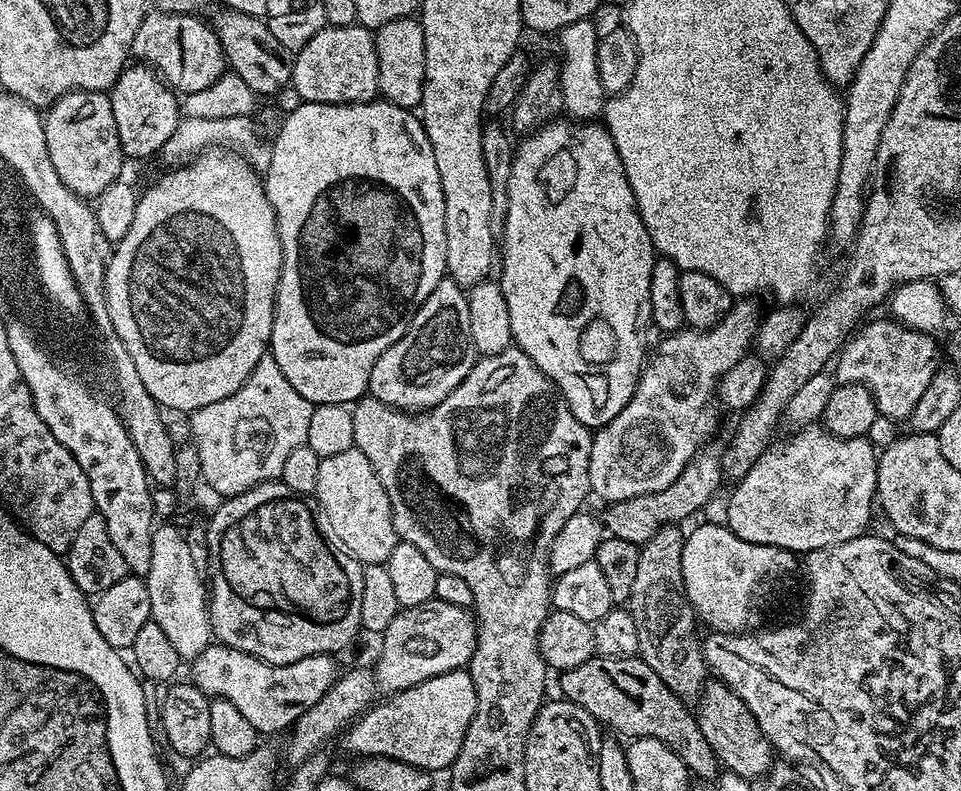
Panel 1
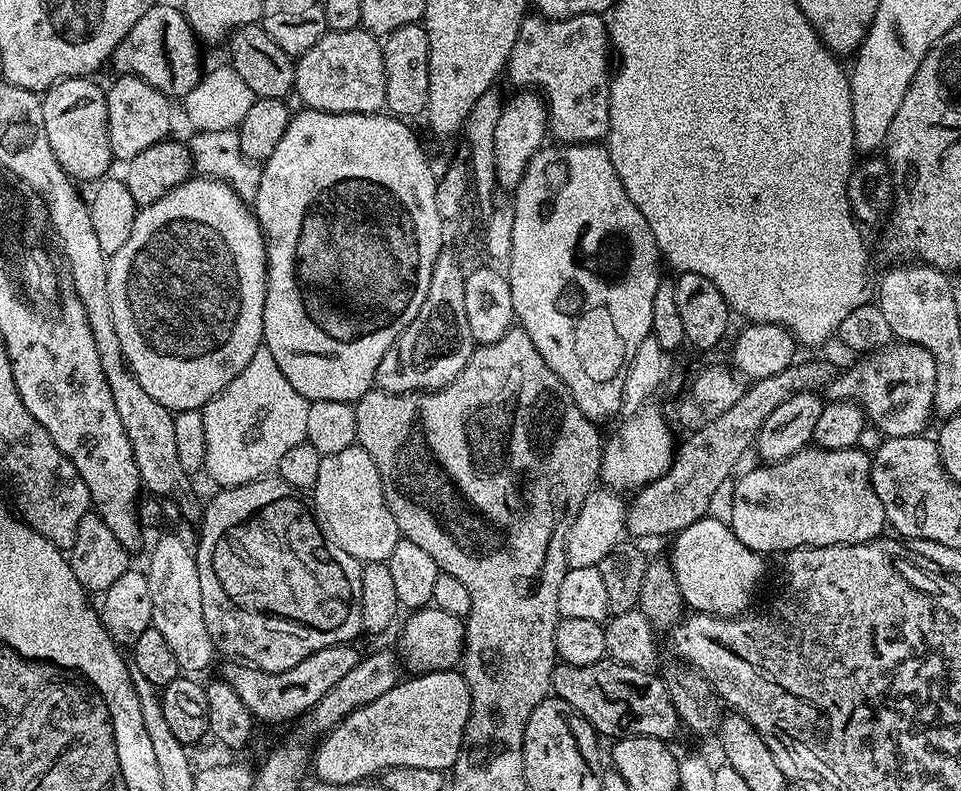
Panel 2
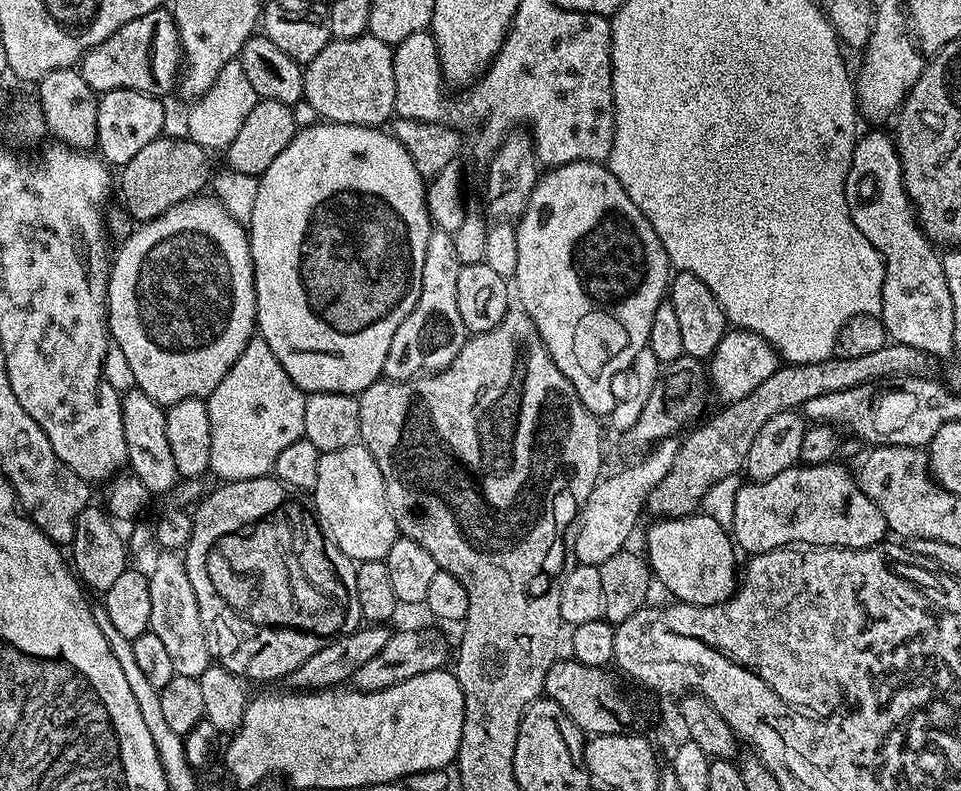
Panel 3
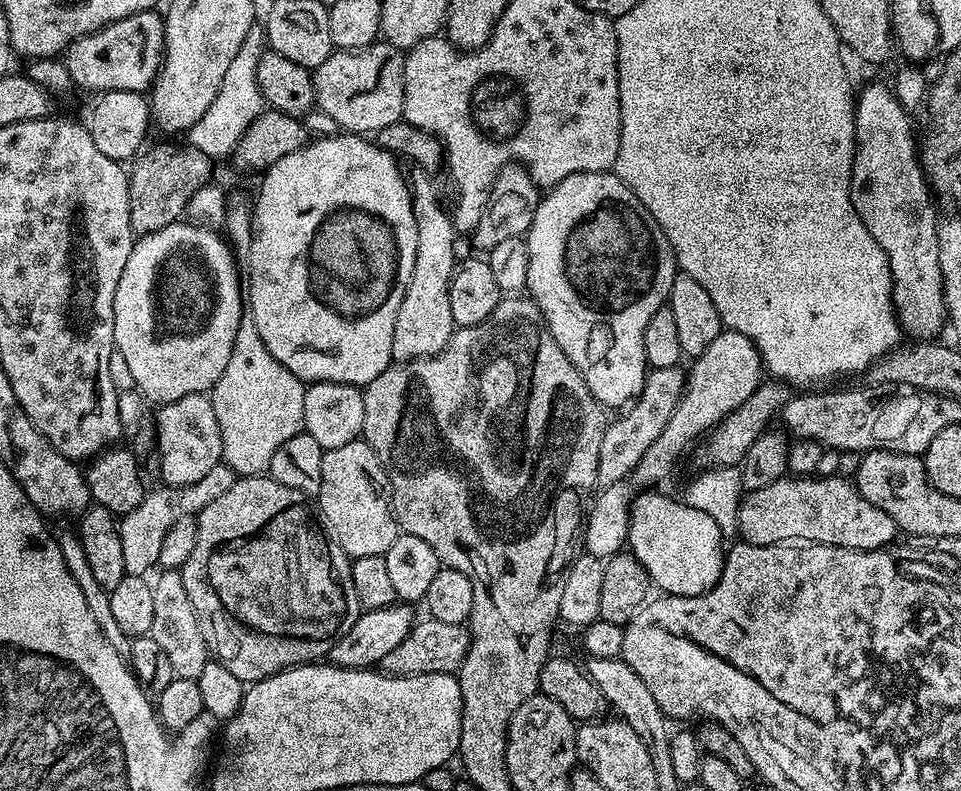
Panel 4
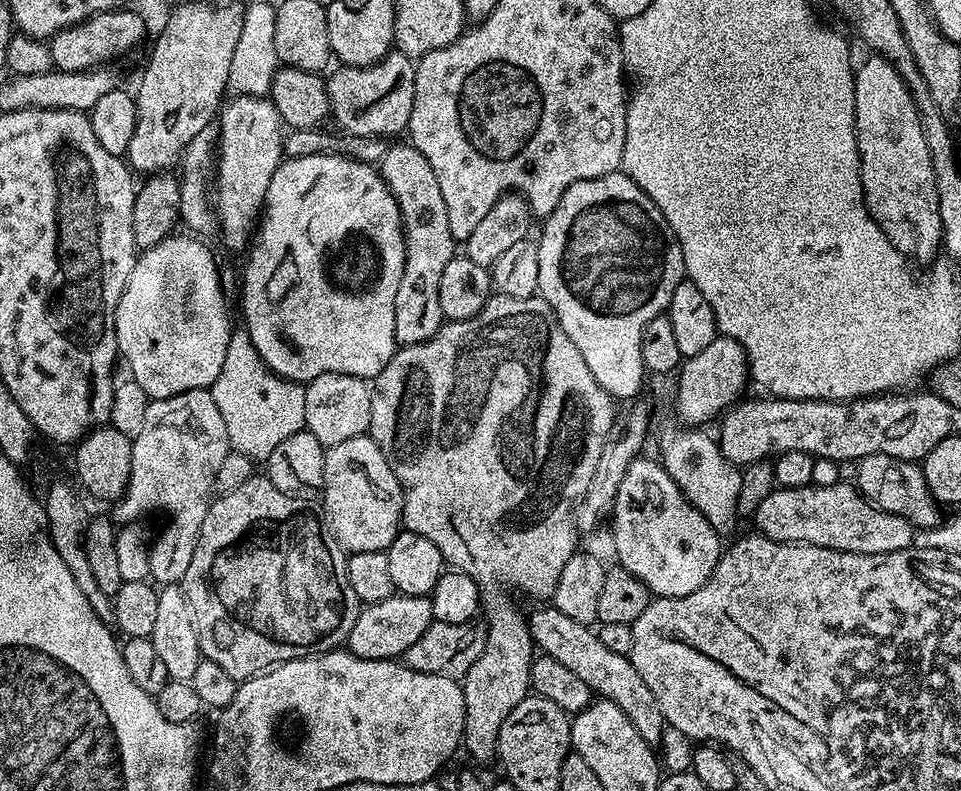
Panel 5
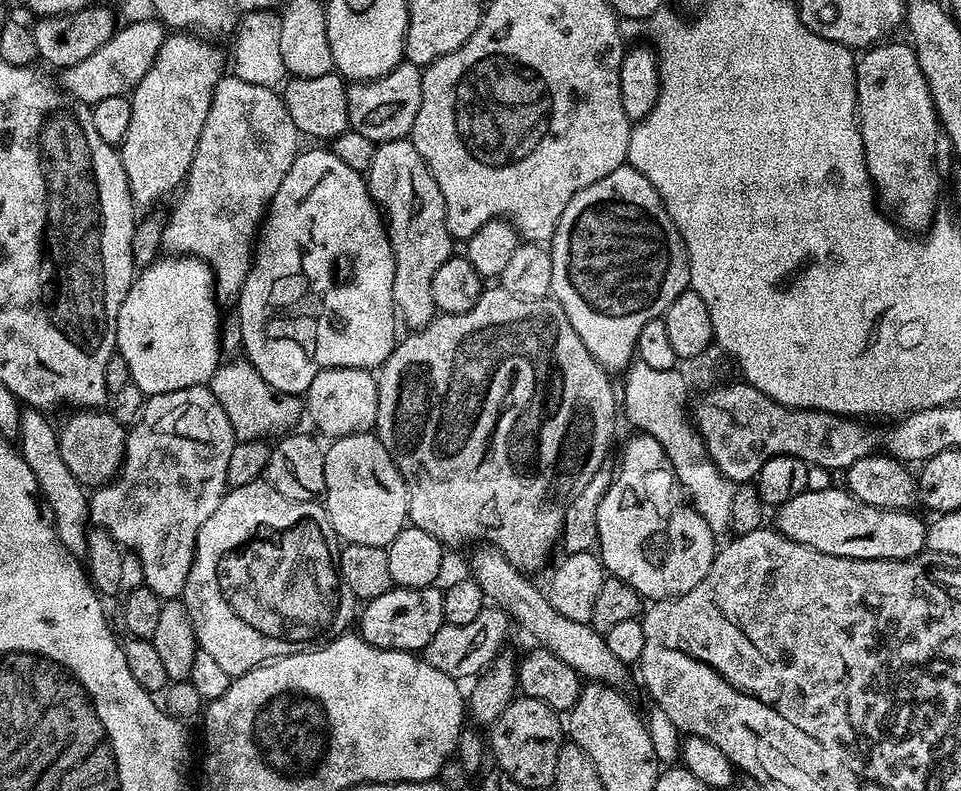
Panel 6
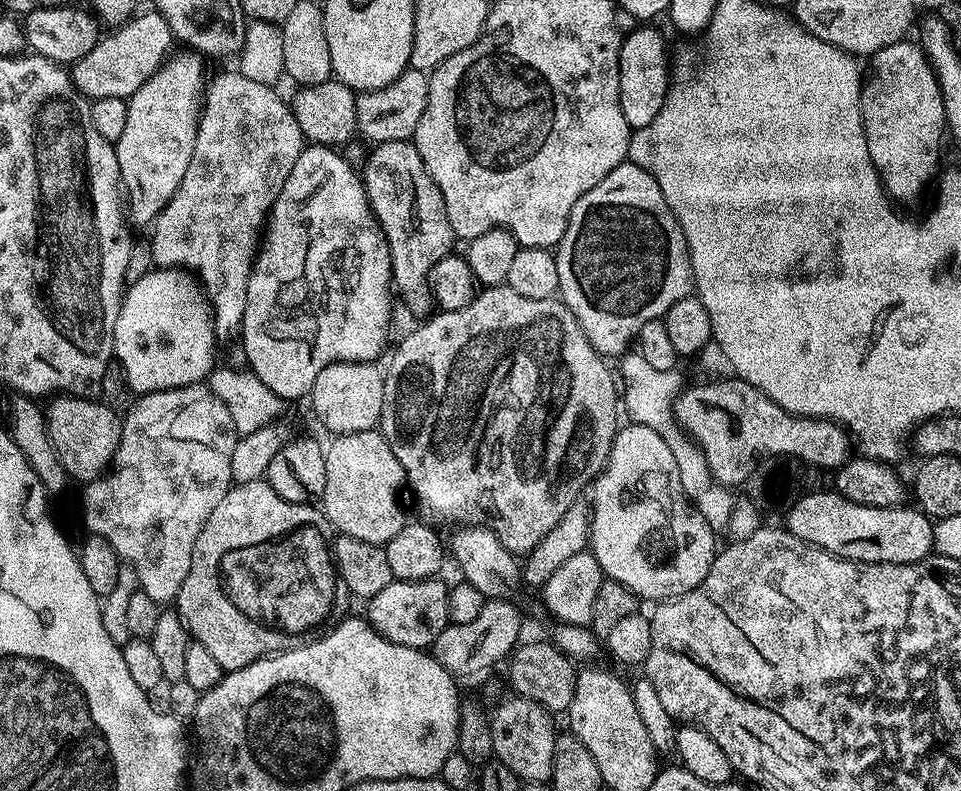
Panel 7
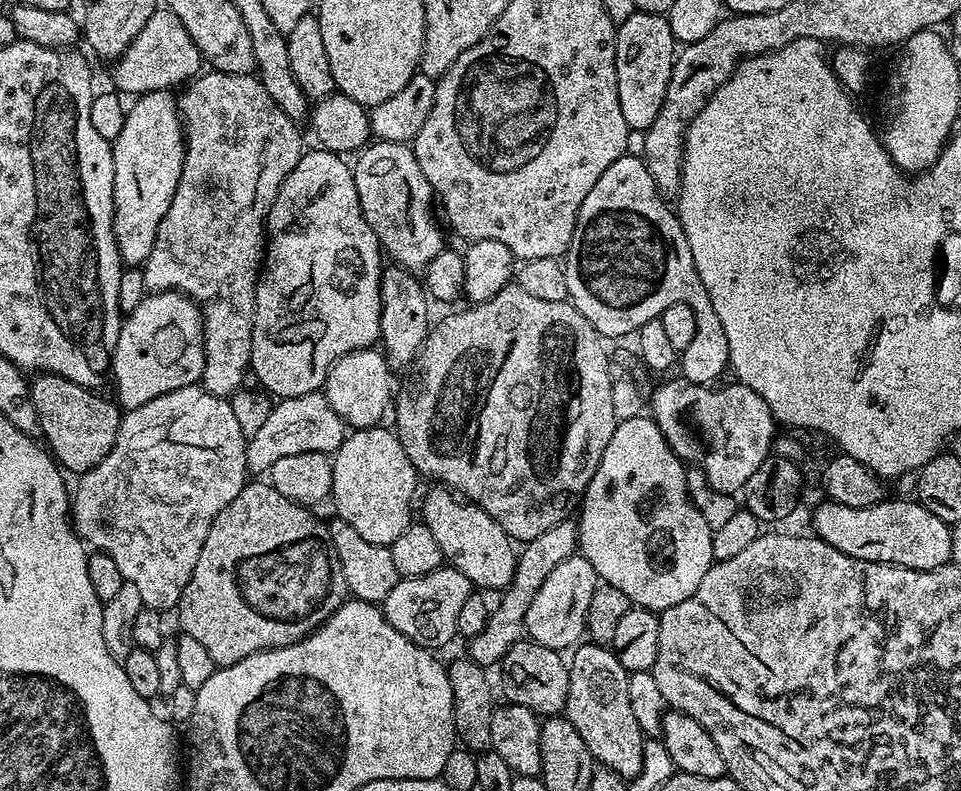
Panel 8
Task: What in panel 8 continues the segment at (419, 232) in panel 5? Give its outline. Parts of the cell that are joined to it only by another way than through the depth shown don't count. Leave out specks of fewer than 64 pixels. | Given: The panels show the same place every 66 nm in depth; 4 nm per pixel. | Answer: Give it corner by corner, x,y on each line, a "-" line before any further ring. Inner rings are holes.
376,140
369,143
355,160
351,169
358,202
366,222
370,222
380,240
381,249
387,255
389,252
399,267
413,274
423,273
424,267
444,251
446,241
432,217
434,193
430,182
426,182
426,174
422,174
422,166
418,166
418,158
408,144

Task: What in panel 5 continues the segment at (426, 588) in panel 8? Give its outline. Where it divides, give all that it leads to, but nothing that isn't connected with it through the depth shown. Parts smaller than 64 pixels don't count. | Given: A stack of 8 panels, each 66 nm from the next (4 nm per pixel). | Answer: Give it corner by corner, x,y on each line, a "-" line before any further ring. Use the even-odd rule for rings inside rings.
397,594
386,598
386,602
361,607
358,618
348,635
346,648
347,651
353,652
358,658
395,660
403,657
404,652
410,650
410,646
414,646
414,642
418,642
418,638
422,638
422,634
426,634
426,630
432,622
432,601
428,596
402,596

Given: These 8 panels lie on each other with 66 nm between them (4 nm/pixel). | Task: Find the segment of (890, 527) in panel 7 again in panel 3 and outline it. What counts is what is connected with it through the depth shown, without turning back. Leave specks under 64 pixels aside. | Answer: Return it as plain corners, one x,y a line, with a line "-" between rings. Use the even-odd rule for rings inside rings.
840,462
800,464
766,481
741,483
730,532
744,554
769,552
789,544
874,548
889,535
882,510
874,506
860,489
859,479
853,473
851,476

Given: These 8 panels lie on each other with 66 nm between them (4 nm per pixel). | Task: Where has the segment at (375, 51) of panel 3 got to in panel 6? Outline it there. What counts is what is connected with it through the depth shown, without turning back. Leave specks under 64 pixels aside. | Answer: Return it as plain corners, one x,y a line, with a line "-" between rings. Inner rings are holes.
402,62
390,74
377,80
361,80
347,85
349,129
375,142
402,140
411,133
418,106
422,106
422,68

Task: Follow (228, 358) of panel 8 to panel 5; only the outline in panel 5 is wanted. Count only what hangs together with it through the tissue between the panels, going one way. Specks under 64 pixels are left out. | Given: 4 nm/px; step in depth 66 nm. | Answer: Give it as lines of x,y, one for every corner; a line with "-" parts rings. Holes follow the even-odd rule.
233,95
218,113
218,127
214,209
219,220
219,235
224,236
230,247
243,249
257,227
266,190
270,190
270,178
274,178
274,170
278,170
278,166
285,159
286,125
271,99
263,96

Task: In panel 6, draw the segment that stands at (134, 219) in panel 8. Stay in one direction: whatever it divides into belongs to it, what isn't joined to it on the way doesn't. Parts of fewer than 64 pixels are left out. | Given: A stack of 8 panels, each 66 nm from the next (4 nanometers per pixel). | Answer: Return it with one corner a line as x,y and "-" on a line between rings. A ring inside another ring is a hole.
190,34
165,35
158,50
158,58
154,58
154,66
146,70
142,82
138,82
138,86
130,93
130,127
126,129
126,138
118,146
118,151
126,170
132,202
137,209
158,203
167,192
172,192
175,188
177,191
188,178
190,162
194,158
194,150
198,146
198,138
210,110
216,83
226,72
224,56
216,48
219,47

